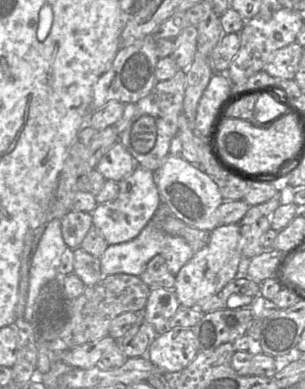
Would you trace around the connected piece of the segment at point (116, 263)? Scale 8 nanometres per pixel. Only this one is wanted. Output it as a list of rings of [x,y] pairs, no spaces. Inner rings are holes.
[[[151,220],[133,240],[109,245],[100,257],[100,270],[103,276],[113,274],[140,276],[147,268],[149,261],[159,254],[164,257],[170,273],[176,276],[192,258],[194,252],[185,239],[165,233]]]

